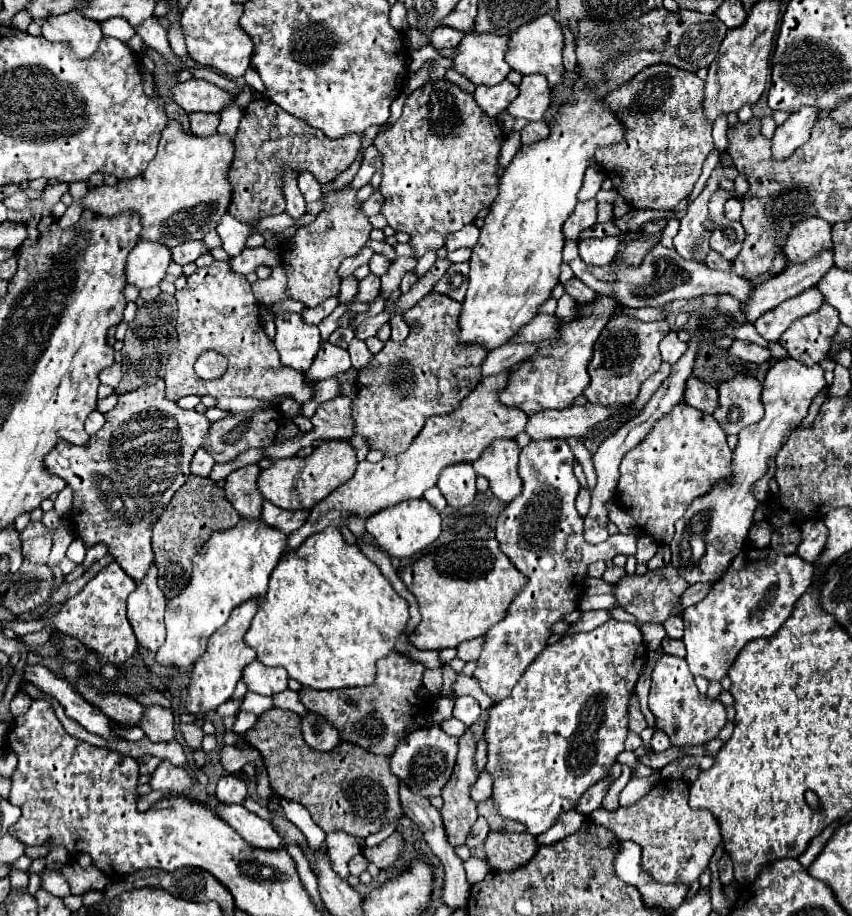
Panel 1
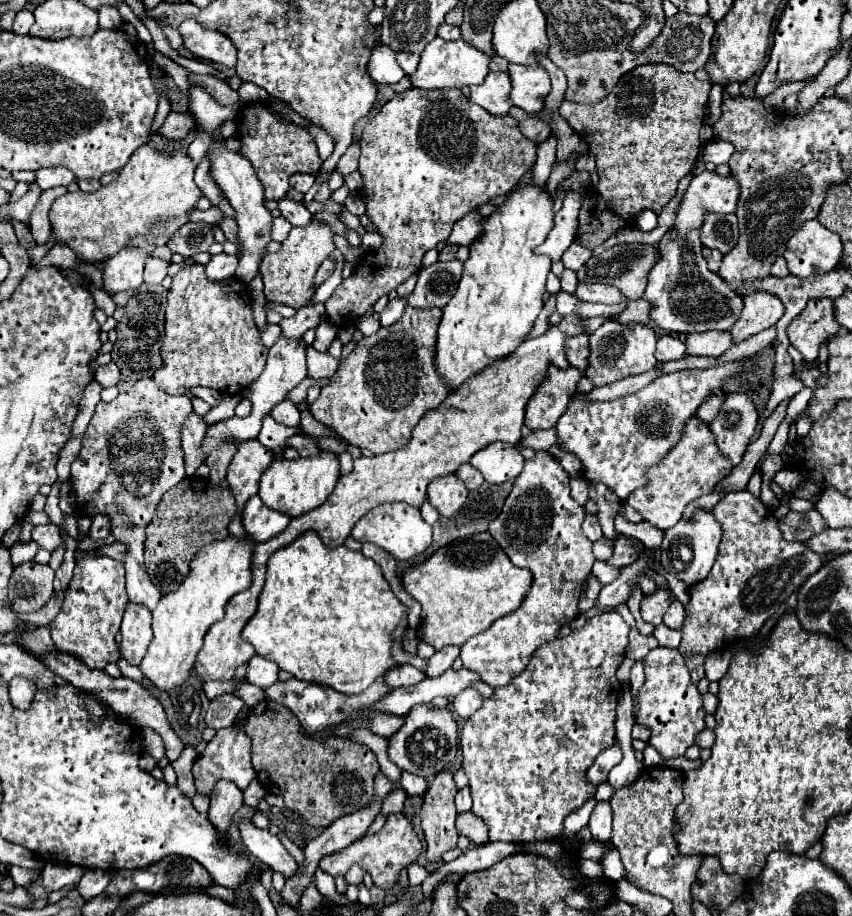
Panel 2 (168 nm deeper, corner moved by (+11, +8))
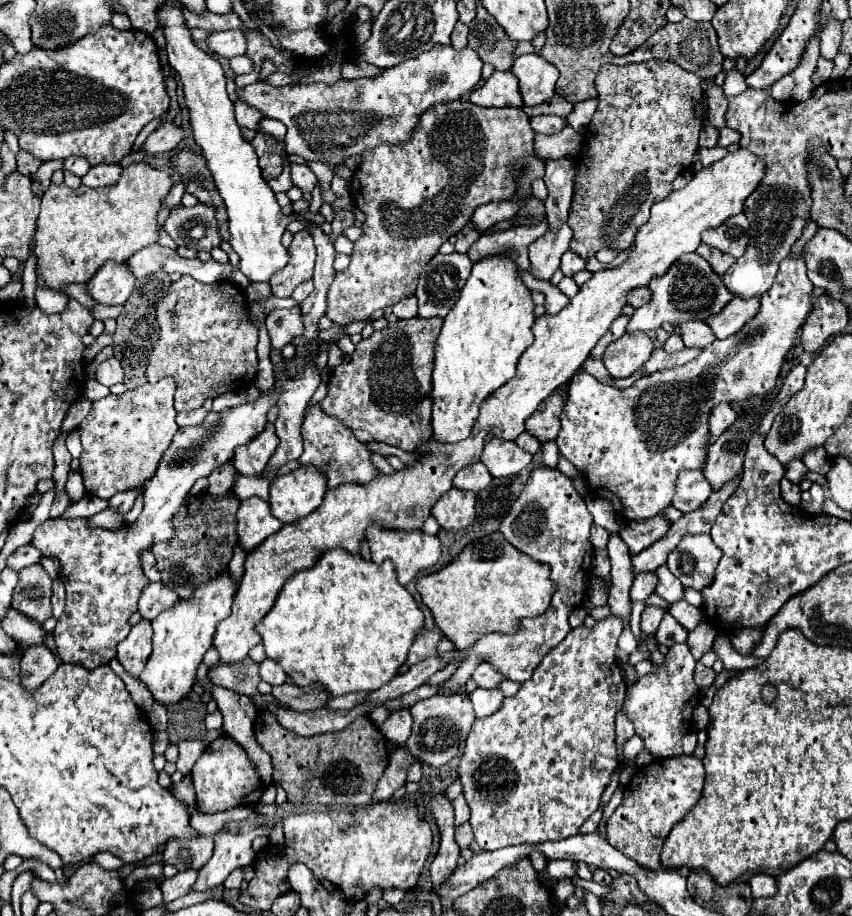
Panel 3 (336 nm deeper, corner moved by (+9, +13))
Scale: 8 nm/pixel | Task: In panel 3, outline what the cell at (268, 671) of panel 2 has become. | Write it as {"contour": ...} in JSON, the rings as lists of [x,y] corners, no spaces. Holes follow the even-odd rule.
{"contour":[[[265,659],[261,663],[261,679],[267,681],[269,685],[283,685],[287,681],[287,675],[285,675],[283,667],[277,665],[277,661]]]}

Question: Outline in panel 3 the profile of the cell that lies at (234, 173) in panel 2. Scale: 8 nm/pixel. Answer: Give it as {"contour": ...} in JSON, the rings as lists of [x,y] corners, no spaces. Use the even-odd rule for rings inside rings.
{"contour":[[[165,3],[157,11],[159,29],[165,33],[165,49],[169,55],[169,65],[179,75],[185,87],[185,101],[191,111],[191,127],[195,133],[195,141],[207,159],[207,165],[215,177],[217,191],[221,193],[227,213],[229,213],[229,231],[231,231],[231,245],[241,257],[239,269],[251,281],[269,281],[277,271],[281,271],[287,261],[289,253],[281,245],[281,237],[291,221],[307,219],[319,225],[325,223],[324,217],[317,213],[295,213],[283,215],[281,207],[275,199],[273,189],[261,177],[257,155],[249,141],[243,139],[241,129],[233,115],[233,103],[225,91],[225,73],[215,61],[213,55],[199,49],[191,37],[189,27],[185,25],[185,17],[179,5]]]}

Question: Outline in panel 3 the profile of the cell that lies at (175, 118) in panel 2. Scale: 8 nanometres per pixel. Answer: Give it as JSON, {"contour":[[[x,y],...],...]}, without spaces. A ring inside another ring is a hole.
{"contour":[[[173,123],[169,125],[161,125],[159,129],[155,129],[147,141],[141,145],[141,151],[149,153],[149,155],[159,155],[159,153],[165,153],[165,151],[171,151],[179,145],[179,141],[183,139],[183,129],[181,127],[175,127]]]}

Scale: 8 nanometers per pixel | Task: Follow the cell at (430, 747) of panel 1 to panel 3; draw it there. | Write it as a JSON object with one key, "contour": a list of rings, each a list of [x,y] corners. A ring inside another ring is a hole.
{"contour":[[[437,693],[429,699],[417,701],[409,711],[413,715],[413,733],[405,745],[413,749],[415,757],[421,757],[421,763],[433,767],[445,765],[457,755],[459,745],[465,743],[475,721],[475,711],[467,693]]]}

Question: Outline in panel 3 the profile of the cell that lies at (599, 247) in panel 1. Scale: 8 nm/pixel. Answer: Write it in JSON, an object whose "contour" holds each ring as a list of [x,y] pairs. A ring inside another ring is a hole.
{"contour":[[[569,251],[561,257],[561,271],[567,277],[573,277],[581,269],[585,269],[585,259],[581,259],[581,257],[577,257],[575,253],[569,253]]]}

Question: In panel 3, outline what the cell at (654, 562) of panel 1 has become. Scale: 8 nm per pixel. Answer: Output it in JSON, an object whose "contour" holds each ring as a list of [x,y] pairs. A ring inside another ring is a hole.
{"contour":[[[677,601],[677,603],[673,603],[669,613],[671,613],[687,631],[693,631],[697,625],[701,625],[701,623],[705,621],[705,611],[689,605],[687,601]]]}

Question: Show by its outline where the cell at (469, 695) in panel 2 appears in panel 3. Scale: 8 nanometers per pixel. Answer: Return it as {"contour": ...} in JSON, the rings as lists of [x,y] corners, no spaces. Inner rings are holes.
{"contour":[[[475,689],[471,695],[477,717],[489,717],[501,709],[505,695],[499,689]]]}

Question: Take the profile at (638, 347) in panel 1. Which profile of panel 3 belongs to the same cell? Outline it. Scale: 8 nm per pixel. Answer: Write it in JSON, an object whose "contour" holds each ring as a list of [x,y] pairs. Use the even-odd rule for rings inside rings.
{"contour":[[[625,333],[617,343],[609,345],[603,363],[611,377],[623,379],[645,365],[653,351],[653,341],[645,333]]]}

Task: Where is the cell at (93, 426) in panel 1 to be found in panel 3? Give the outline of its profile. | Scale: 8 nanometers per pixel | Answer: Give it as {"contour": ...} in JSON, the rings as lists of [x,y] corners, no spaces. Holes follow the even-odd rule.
{"contour":[[[71,431],[71,433],[67,435],[65,443],[67,443],[67,449],[69,449],[71,457],[75,457],[75,459],[77,459],[77,457],[81,455],[81,441],[79,441],[79,431]]]}

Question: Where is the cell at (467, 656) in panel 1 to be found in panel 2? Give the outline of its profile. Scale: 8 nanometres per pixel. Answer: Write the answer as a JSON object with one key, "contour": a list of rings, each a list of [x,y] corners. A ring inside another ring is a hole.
{"contour":[[[445,646],[445,648],[437,650],[437,652],[429,658],[425,674],[427,674],[427,676],[439,676],[439,674],[443,674],[445,670],[449,670],[451,664],[453,664],[453,660],[459,656],[459,650],[461,650],[459,646]]]}

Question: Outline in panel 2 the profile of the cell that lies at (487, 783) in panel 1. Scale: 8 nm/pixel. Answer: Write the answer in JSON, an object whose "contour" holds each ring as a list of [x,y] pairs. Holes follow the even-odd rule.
{"contour":[[[469,786],[461,788],[455,796],[455,804],[457,804],[457,810],[459,812],[465,812],[465,810],[471,810],[471,790]]]}

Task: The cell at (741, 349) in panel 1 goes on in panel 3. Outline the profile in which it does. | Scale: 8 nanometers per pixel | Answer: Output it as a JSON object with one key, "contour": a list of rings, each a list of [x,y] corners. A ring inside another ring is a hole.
{"contour":[[[683,321],[683,323],[677,323],[673,327],[679,331],[681,339],[685,341],[685,347],[705,349],[705,345],[711,345],[715,339],[713,331],[703,321]]]}

